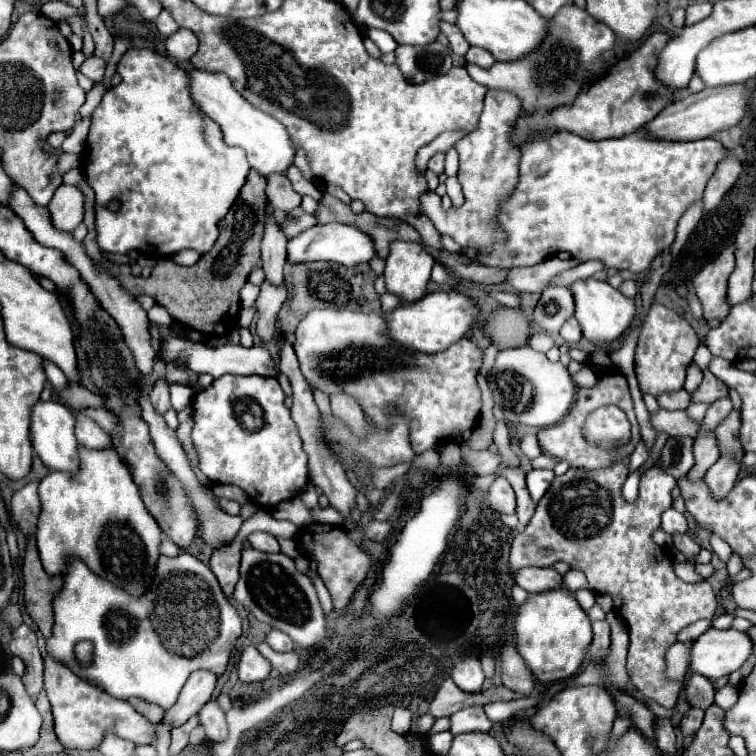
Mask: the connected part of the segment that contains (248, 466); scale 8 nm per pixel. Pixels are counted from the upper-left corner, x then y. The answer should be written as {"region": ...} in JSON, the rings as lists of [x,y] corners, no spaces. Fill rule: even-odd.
{"region":[[[225,374],[215,380],[207,390],[193,396],[193,442],[199,450],[199,468],[215,484],[233,484],[247,492],[249,500],[261,508],[273,508],[275,504],[295,498],[309,482],[307,454],[303,452],[295,422],[289,408],[283,404],[285,394],[279,382],[267,382],[261,376],[235,376]]]}

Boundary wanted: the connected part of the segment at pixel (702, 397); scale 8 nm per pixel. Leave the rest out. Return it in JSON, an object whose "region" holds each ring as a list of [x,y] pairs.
{"region":[[[709,370],[703,372],[703,382],[699,386],[699,390],[691,396],[691,402],[715,402],[723,396],[729,396],[729,386],[721,382],[721,388],[719,388],[719,378],[715,378]]]}

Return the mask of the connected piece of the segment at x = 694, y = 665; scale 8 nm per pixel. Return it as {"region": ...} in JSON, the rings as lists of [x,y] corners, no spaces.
{"region":[[[709,628],[689,650],[689,670],[709,680],[719,680],[739,670],[751,654],[751,640],[745,632]]]}

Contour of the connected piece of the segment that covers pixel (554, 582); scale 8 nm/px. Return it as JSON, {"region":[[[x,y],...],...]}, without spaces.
{"region":[[[521,568],[515,576],[515,582],[529,594],[539,594],[563,586],[563,576],[553,568]]]}

